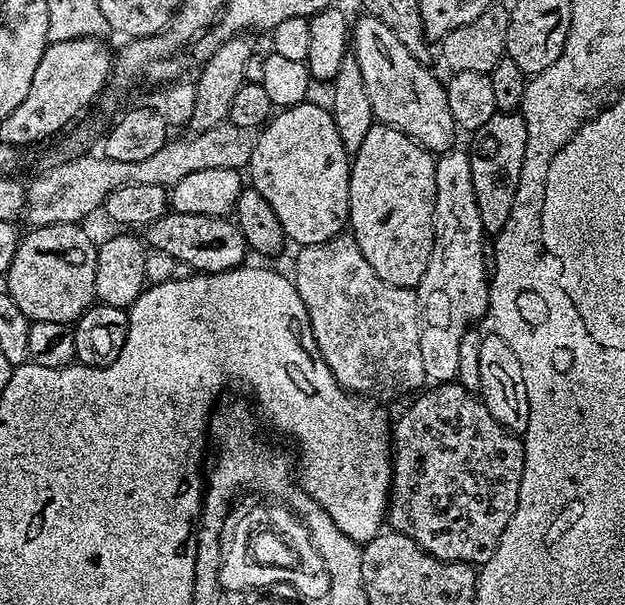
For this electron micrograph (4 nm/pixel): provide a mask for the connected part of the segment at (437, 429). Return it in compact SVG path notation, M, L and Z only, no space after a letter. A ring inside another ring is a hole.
M455 380L451 382L441 382L428 389L425 389L423 393L419 395L421 398L418 399L397 422L395 419L394 425L390 430L392 474L390 493L388 495L388 508L386 511L386 522L391 529L398 531L400 534L410 536L410 540L417 542L426 553L430 556L434 556L438 560L442 560L443 562L482 564L486 560L490 560L490 556L494 556L494 552L498 548L498 540L502 540L502 532L508 530L510 516L514 516L514 512L516 511L516 505L518 504L518 488L522 484L522 472L524 471L524 443L517 435L513 434L512 431L507 430L502 424L498 424L498 420L494 420L494 416L490 416L490 412L485 408L483 401L481 401L475 393L461 386L459 382ZM444 450L449 450L450 453L457 454L462 461L468 462L468 466L472 470L468 470L463 474L456 466L444 466L448 462L448 454Z

